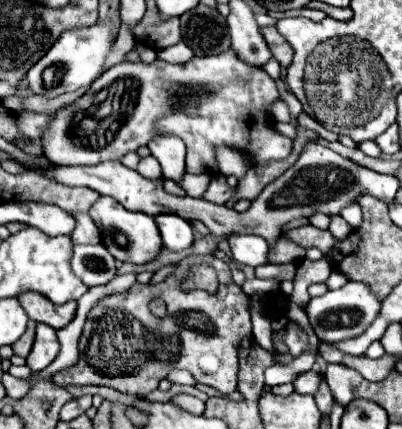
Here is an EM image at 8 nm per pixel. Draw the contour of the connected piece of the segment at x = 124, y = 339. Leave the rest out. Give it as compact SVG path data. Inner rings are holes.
M190 254L188 258L184 258L184 260L180 260L180 262L176 264L176 268L166 276L166 280L164 280L164 282L160 282L160 284L140 284L140 282L136 282L136 284L132 284L132 286L130 286L128 290L124 290L124 292L110 294L110 296L102 298L102 300L100 300L100 302L90 310L88 320L86 320L84 330L82 330L82 336L80 336L80 342L78 342L78 348L80 348L80 350L82 350L82 354L84 354L84 350L86 350L86 346L88 346L90 338L92 338L92 336L98 336L98 360L94 358L94 368L92 368L92 366L84 360L84 356L82 356L74 366L70 366L70 368L66 368L66 370L62 370L62 372L54 374L54 382L56 382L58 386L70 386L70 384L76 384L76 386L86 386L86 384L110 386L110 388L120 390L120 392L128 392L128 394L136 394L136 396L146 396L146 394L150 394L150 392L154 392L154 390L158 388L158 382L160 382L162 378L166 378L166 376L168 376L168 372L170 372L172 368L180 368L180 370L188 370L188 372L196 378L196 382L198 382L198 384L212 386L212 388L216 388L216 390L218 390L218 392L222 392L222 394L232 394L232 392L236 390L236 374L238 374L238 346L240 346L240 338L252 332L252 322L250 322L250 304L248 304L248 300L250 300L250 298L242 292L242 288L234 284L232 274L230 274L230 268L228 268L228 264L226 264L226 262L222 262L222 260L218 260L218 258L210 256L210 254L206 254L206 256L202 256L202 254ZM200 262L212 264L212 266L216 268L216 272L218 272L218 280L220 280L218 294L208 294L208 292L204 292L204 290L192 290L192 292L182 292L182 290L180 290L180 282L184 280L184 276L186 276L186 272L190 270L190 266L192 266L192 264L200 264ZM154 298L162 298L162 300L166 302L166 306L168 306L168 316L166 316L164 320L156 318L156 316L150 312L150 308L148 308L150 300L154 300Z

